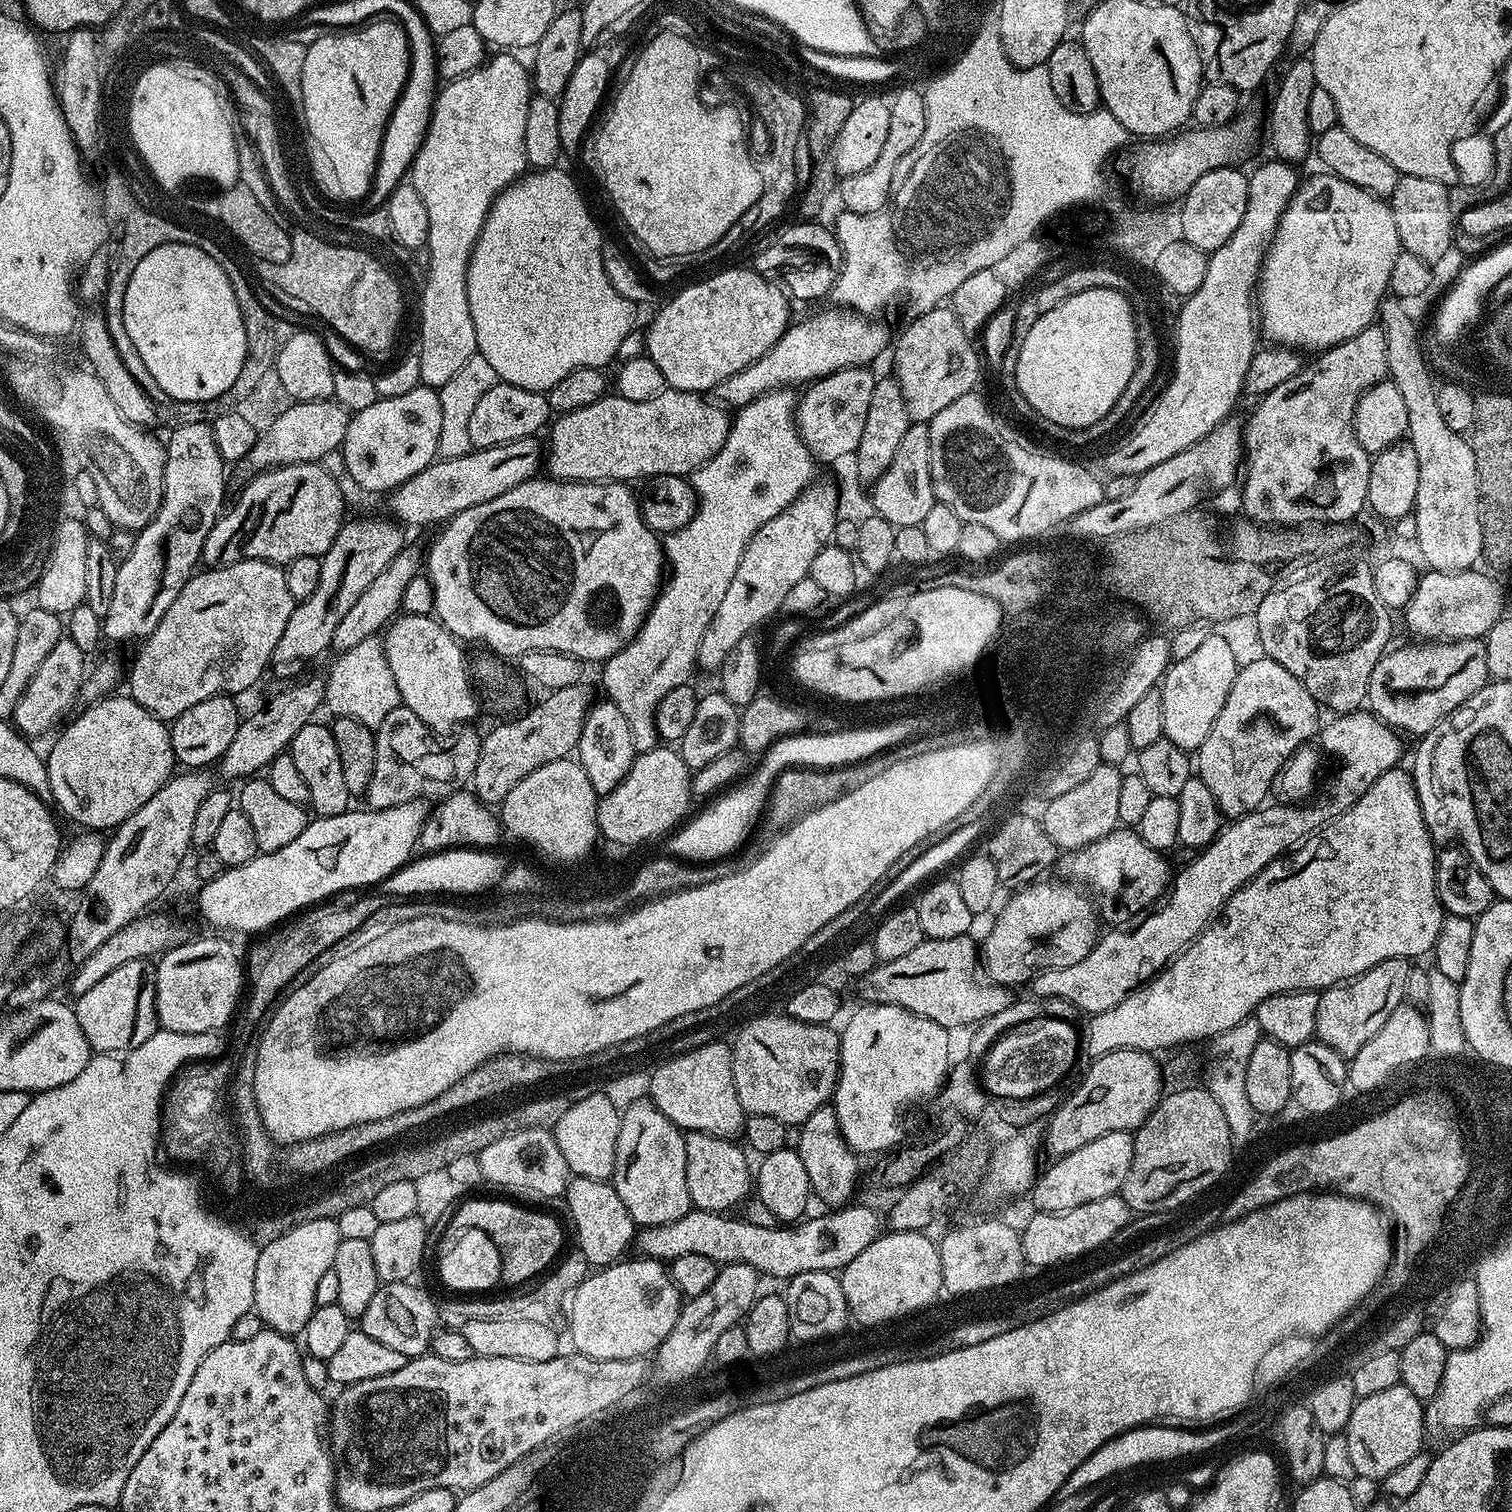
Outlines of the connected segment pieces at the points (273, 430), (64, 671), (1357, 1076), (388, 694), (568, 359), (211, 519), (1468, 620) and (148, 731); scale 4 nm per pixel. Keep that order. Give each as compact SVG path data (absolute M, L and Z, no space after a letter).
M329 398L326 400L302 400L287 405L269 428L263 429L256 444L248 451L242 467L248 474L278 468L286 464L310 464L323 461L327 452L334 453L346 438L350 419L348 409Z
M67 636L60 638L50 650L49 657L38 668L38 674L31 679L30 686L23 692L15 707L13 725L16 730L29 738L46 733L77 701L79 690L86 675L86 654L79 650Z
M1411 1002L1400 1004L1382 1022L1382 1030L1370 1038L1350 1058L1348 1064L1348 1084L1356 1087L1360 1092L1372 1092L1379 1084L1389 1083L1391 1072L1399 1073L1411 1065L1417 1065L1429 1055L1430 1052L1430 1030L1428 1029L1427 1015L1417 1005Z
M379 635L367 636L362 642L358 642L358 646L339 653L335 658L337 660L333 662L324 684L326 708L332 711L333 717L358 718L358 722L373 730L379 728L386 714L401 707L398 682L394 680L388 659L384 656L383 639Z
M560 166L529 171L496 197L496 201L492 203L492 208L488 212L488 221L484 224L482 234L472 251L471 259L468 260L468 301L470 302L470 316L474 318L478 352L485 356L491 366L494 366L494 370L497 371L503 383L546 394L551 388L558 386L558 382L562 382L562 378L566 378L570 370L575 368L603 369L604 364L617 359L622 338L637 327L636 310L638 308L635 303L618 294L618 291L614 290L610 284L606 266L603 265L605 245L606 239L600 233L600 228L596 225L596 220L592 217L592 212L588 209L579 186L572 181L571 174L563 172Z
M192 420L189 424L180 424L166 439L164 450L164 489L162 502L154 514L154 518L145 528L136 533L134 550L130 550L130 558L119 561L114 578L114 598L110 601L110 610L103 616L104 634L112 640L143 641L156 629L162 614L170 610L170 602L178 598L182 586L194 575L194 569L201 563L200 551L204 545L206 534L214 526L225 507L224 500L224 468L226 462L218 454L218 446L212 437L212 425L200 420Z
M1428 570L1419 577L1408 607L1408 628L1413 637L1428 642L1474 640L1487 637L1488 631L1505 615L1504 592L1487 571L1440 572Z
M117 694L109 695L103 700L97 700L89 703L88 708L60 737L56 740L56 745L53 746L49 752L46 752L46 763L48 766L48 777L50 778L50 790L52 791L51 799L56 800L55 807L65 812L74 823L80 824L81 829L84 830L115 830L119 828L120 823L126 818L130 818L130 814L134 814L142 806L146 806L146 802L150 802L150 798L154 798L154 794L158 794L158 790L174 772L174 765L176 764L176 755L172 749L172 734L169 725L165 721L160 720L150 710L146 710L142 705L133 700L131 695L123 694L124 696L116 696Z

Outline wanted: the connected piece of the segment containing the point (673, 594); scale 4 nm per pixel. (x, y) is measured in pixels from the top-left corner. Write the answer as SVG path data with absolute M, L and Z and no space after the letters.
M781 390L778 392L767 392L762 398L758 398L754 402L750 402L745 408L739 409L735 413L732 420L732 428L728 432L728 440L722 446L722 450L718 454L714 454L712 460L707 460L703 466L691 473L690 483L693 490L696 491L698 507L694 518L686 525L679 528L677 532L667 533L666 539L663 541L662 547L667 563L670 565L670 571L667 573L666 579L663 581L659 596L656 597L652 608L648 611L648 616L644 620L643 626L638 630L638 634L628 645L622 650L618 650L618 654L614 654L606 661L603 661L604 668L604 688L608 691L607 699L614 706L618 706L618 710L622 710L622 714L626 717L626 722L630 722L630 734L634 738L634 746L638 750L647 750L657 747L658 737L656 735L656 707L658 702L662 702L662 698L666 698L666 694L670 690L674 690L674 686L682 686L689 683L692 668L697 667L696 655L698 654L698 646L702 642L702 634L706 634L706 626L710 626L710 618L714 618L714 610L718 610L719 604L722 603L722 597L725 596L726 590L730 587L730 578L734 578L734 570L738 570L738 562L742 562L742 554L746 550L748 540L754 538L756 531L765 524L770 518L777 516L786 506L790 506L790 502L794 502L800 497L801 492L813 483L816 472L817 461L812 455L804 440L800 437L800 431L796 428L796 406L798 403L797 393L792 390Z

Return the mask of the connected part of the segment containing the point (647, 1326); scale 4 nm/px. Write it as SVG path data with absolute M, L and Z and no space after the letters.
M635 1258L636 1260L621 1259L615 1264L609 1264L601 1267L599 1270L593 1271L587 1280L584 1280L570 1296L570 1304L572 1302L572 1340L576 1343L575 1351L592 1359L634 1359L636 1357L647 1357L647 1352L655 1353L660 1344L670 1334L670 1330L674 1328L674 1324L678 1320L679 1312L682 1305L682 1297L680 1291L676 1289L676 1284L672 1280L671 1271L661 1261L651 1258Z

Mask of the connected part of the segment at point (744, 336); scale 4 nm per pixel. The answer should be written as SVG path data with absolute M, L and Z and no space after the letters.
M728 268L709 280L700 280L682 289L673 300L661 306L652 325L646 328L646 354L658 370L662 370L667 387L707 393L730 374L750 366L750 362L776 348L778 338L782 338L790 323L788 304L780 297L782 288L779 283L771 284L767 275L748 268Z

